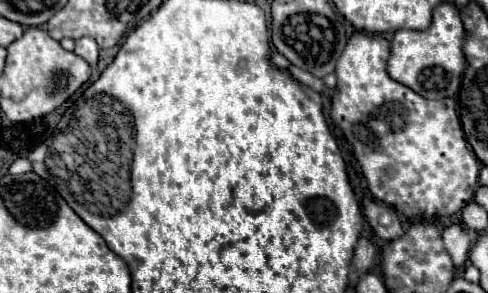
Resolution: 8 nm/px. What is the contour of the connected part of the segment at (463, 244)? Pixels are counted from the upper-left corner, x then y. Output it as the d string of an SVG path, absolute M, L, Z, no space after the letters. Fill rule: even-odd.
M453 223L443 231L443 241L445 241L445 249L451 255L455 267L463 267L463 263L467 261L467 253L471 249L471 239L465 231L465 227Z

